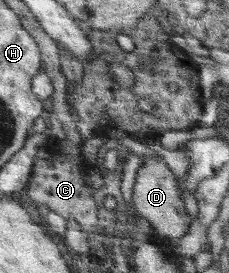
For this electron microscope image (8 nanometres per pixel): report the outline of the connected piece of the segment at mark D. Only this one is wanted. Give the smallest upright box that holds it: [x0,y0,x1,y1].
[132,158,192,248]

